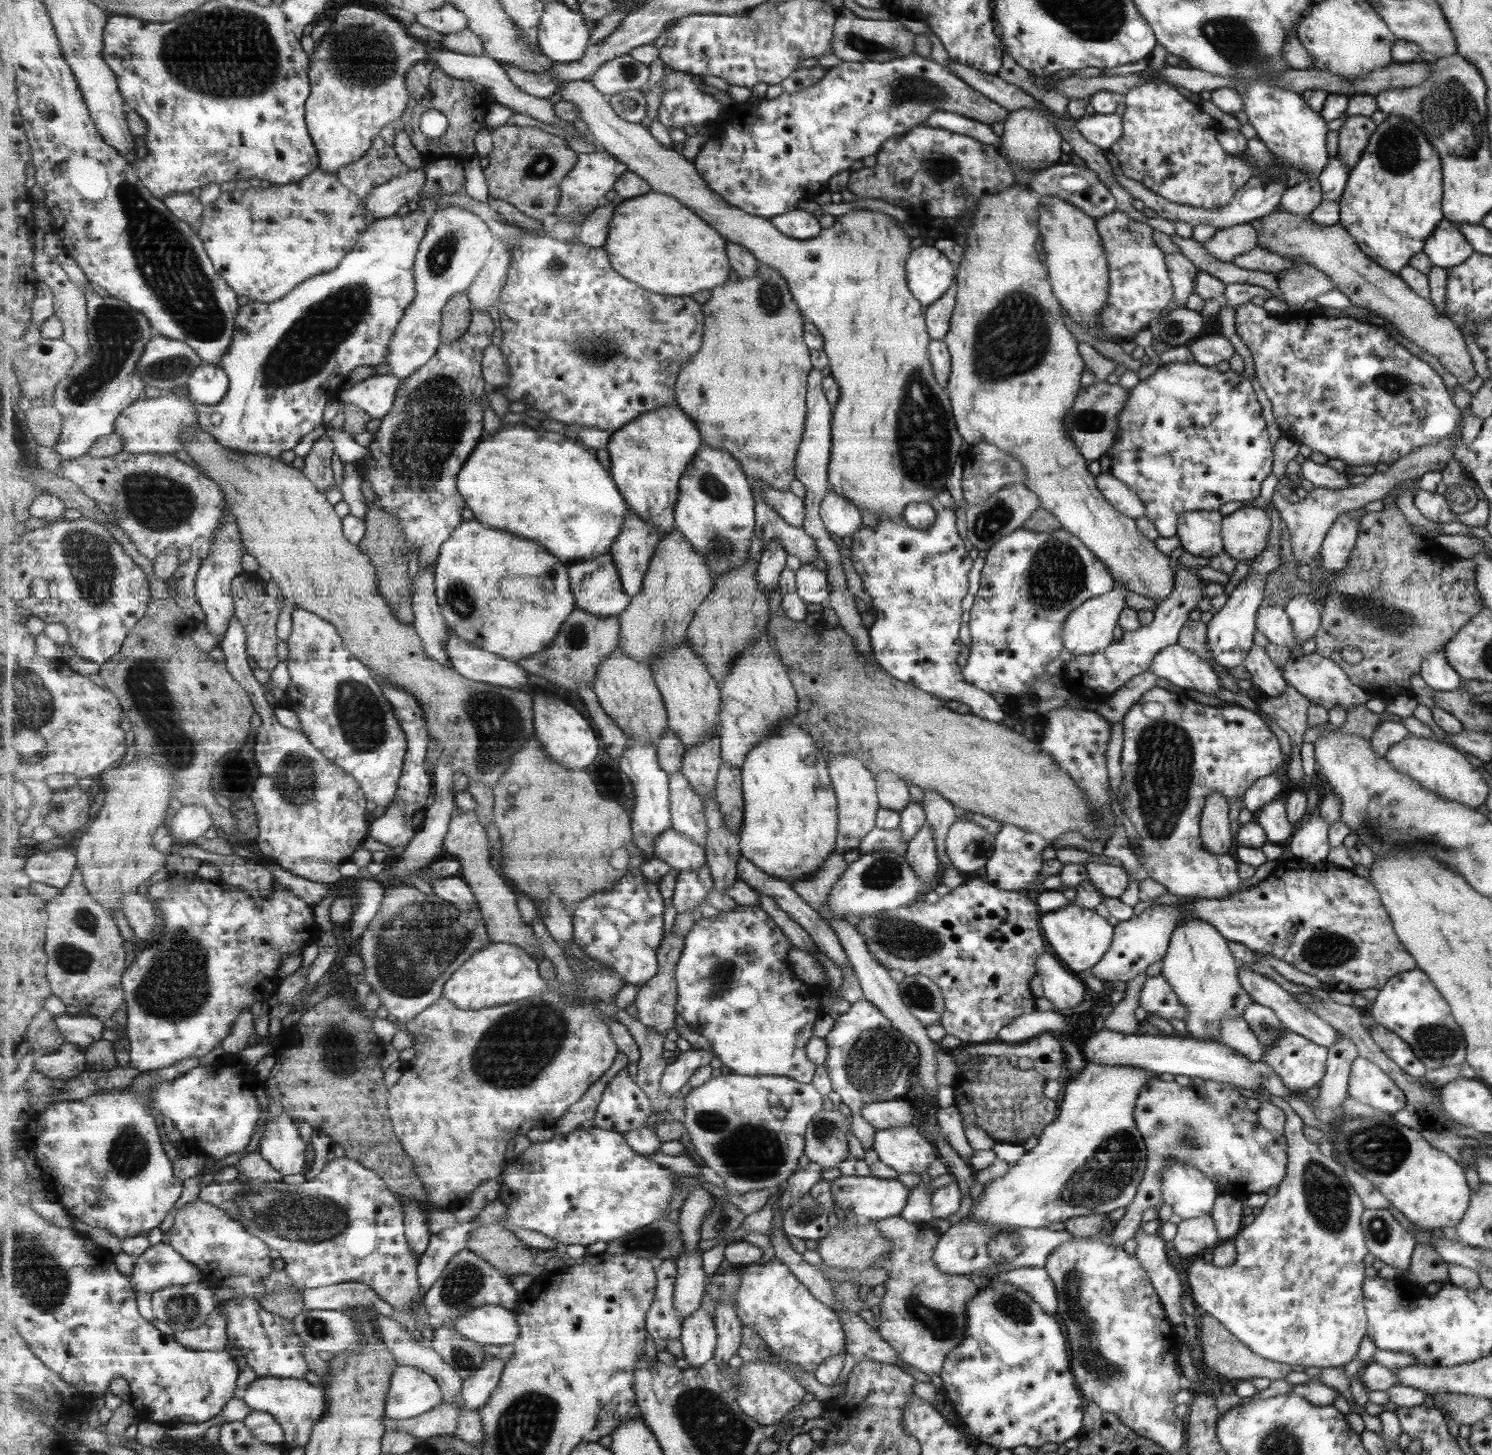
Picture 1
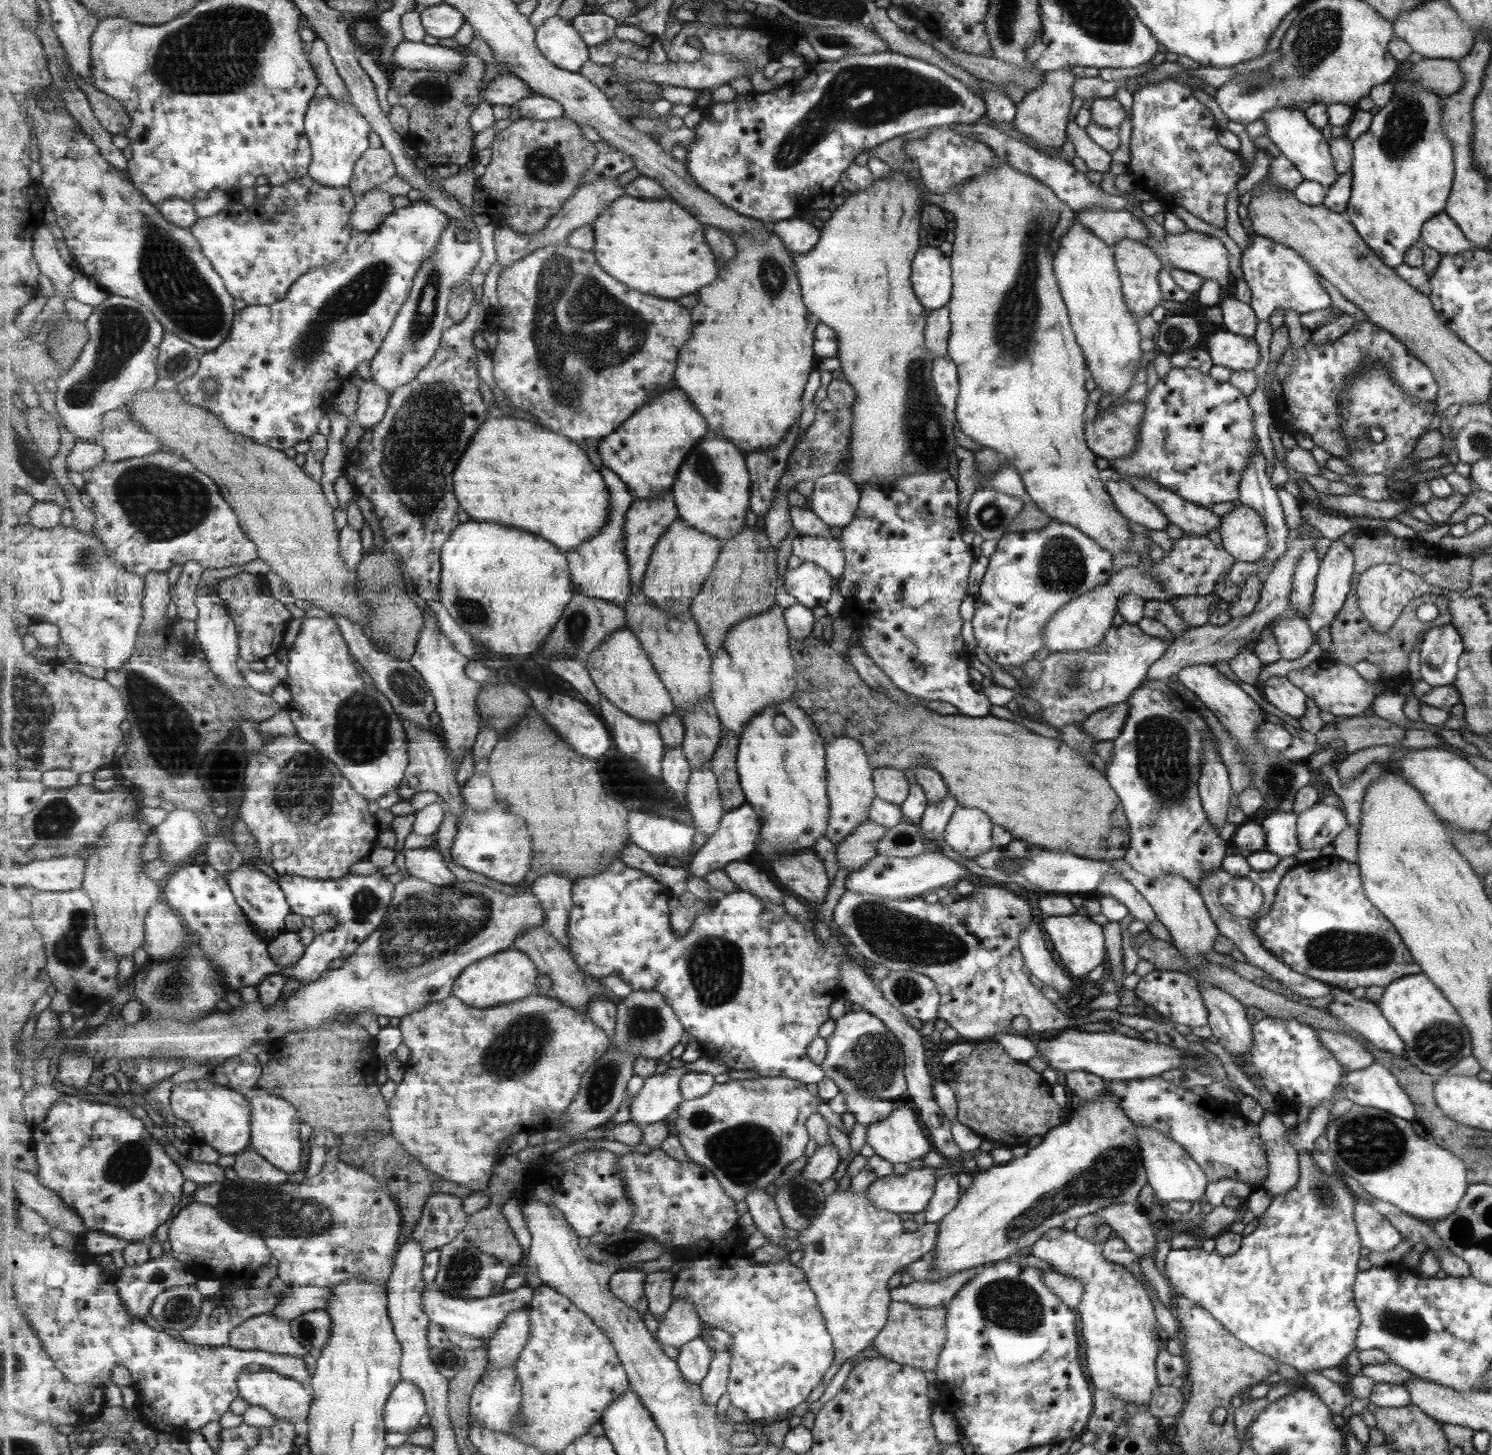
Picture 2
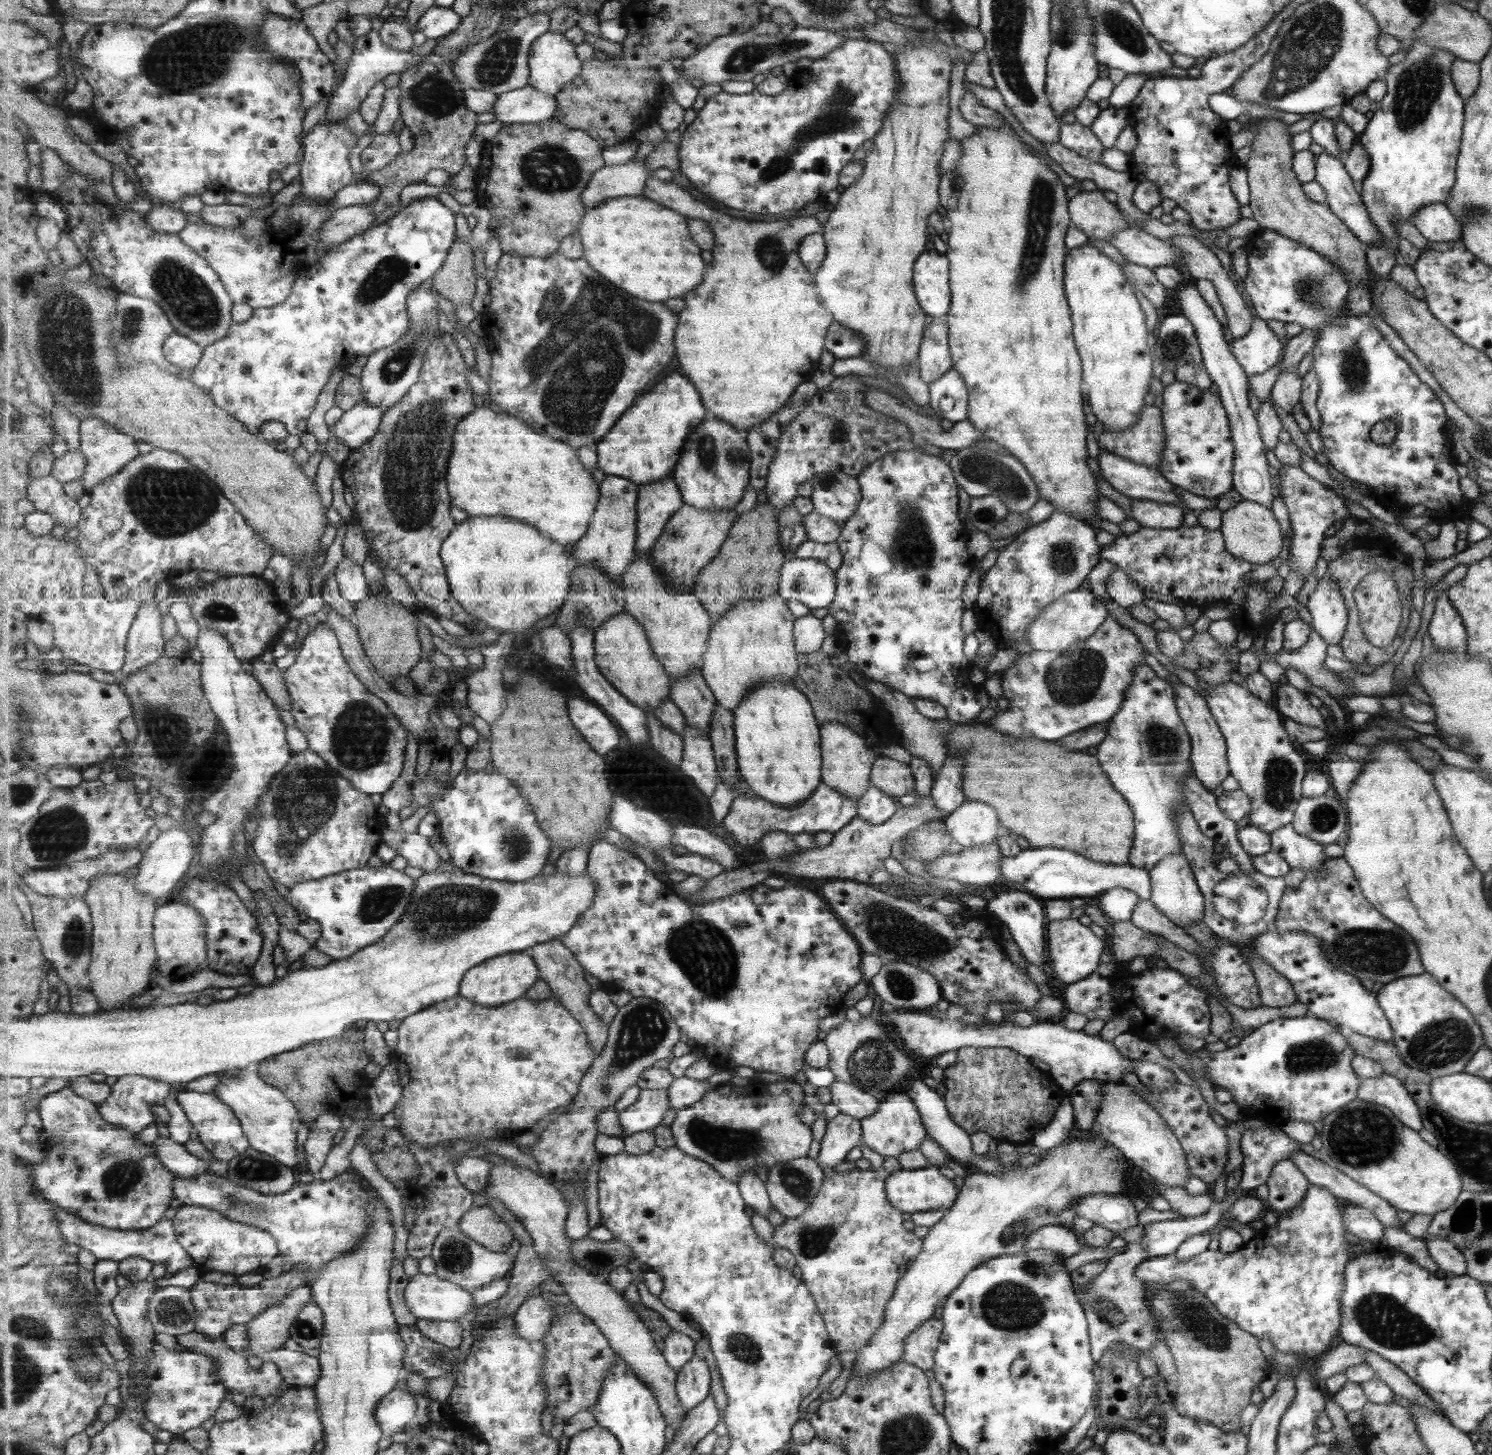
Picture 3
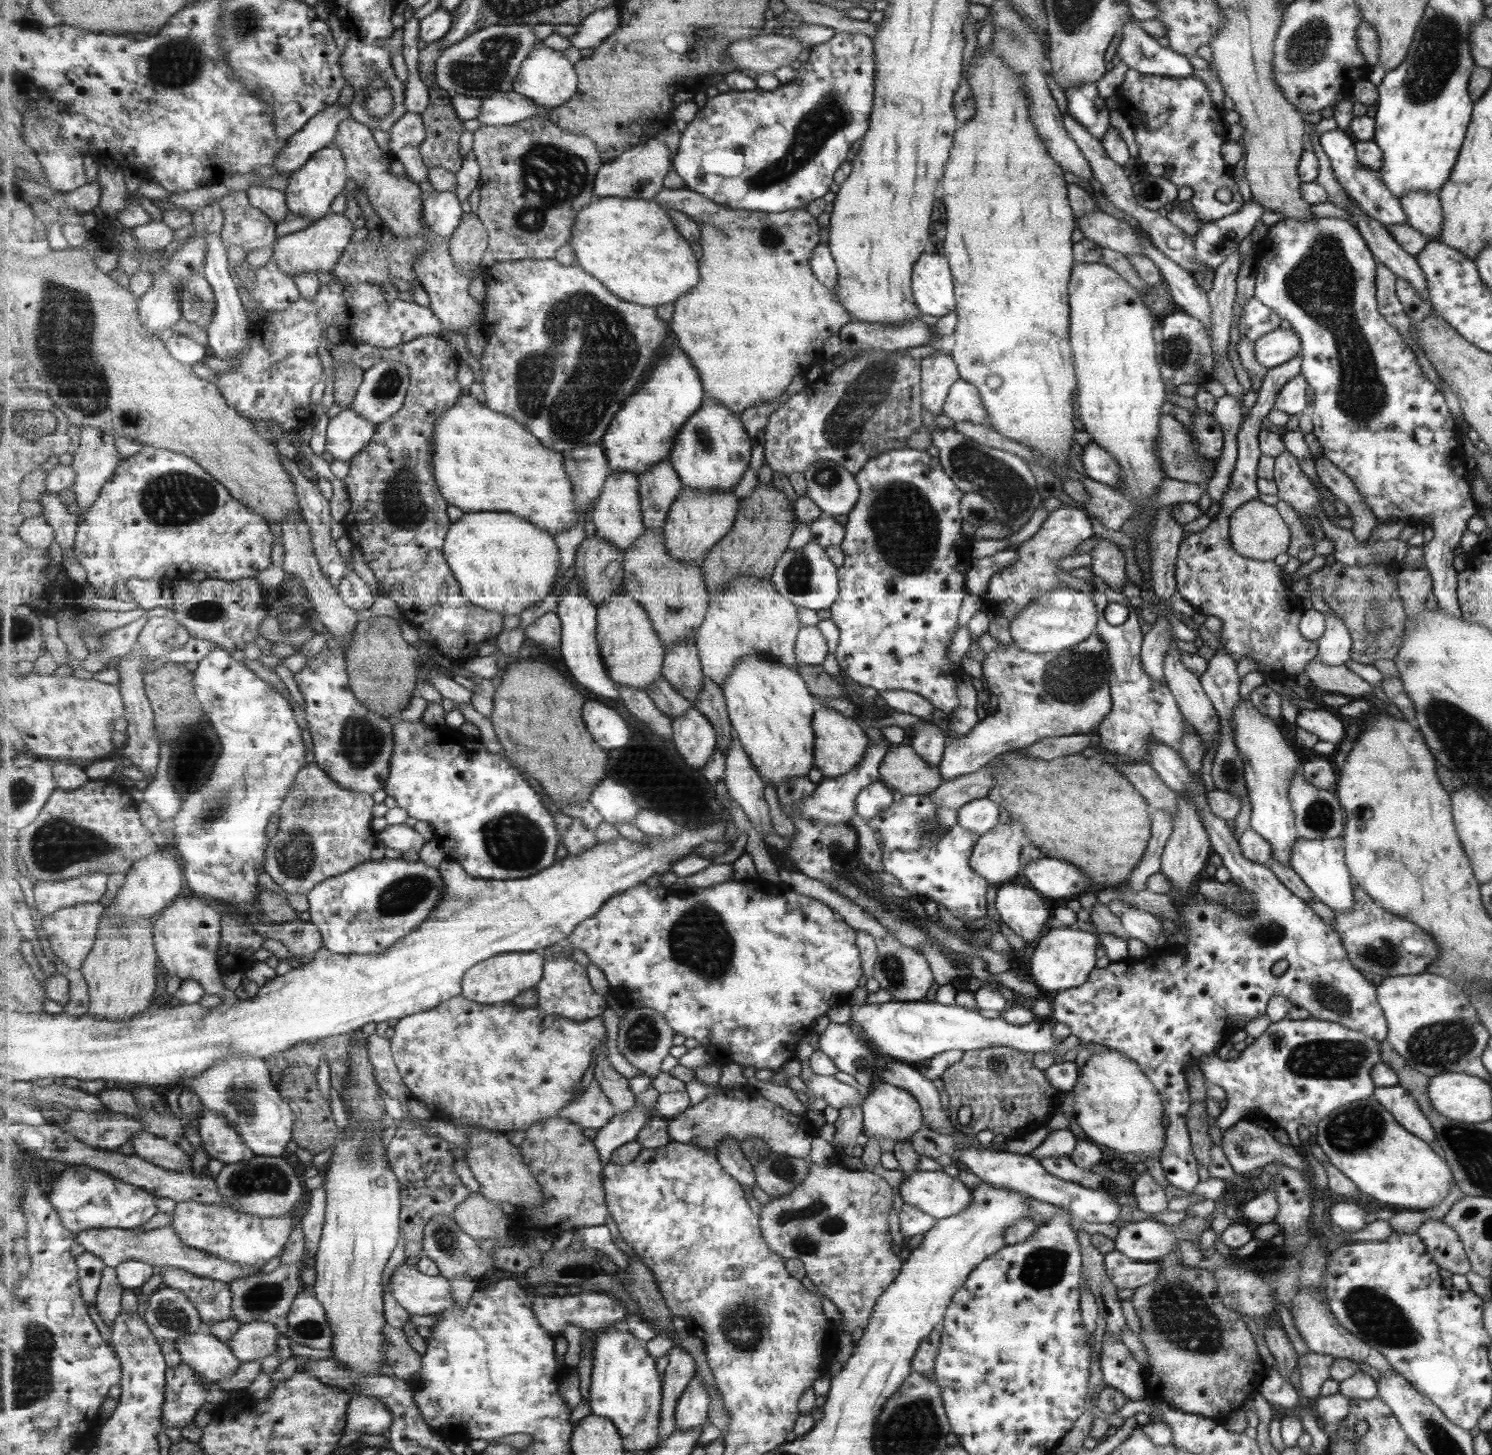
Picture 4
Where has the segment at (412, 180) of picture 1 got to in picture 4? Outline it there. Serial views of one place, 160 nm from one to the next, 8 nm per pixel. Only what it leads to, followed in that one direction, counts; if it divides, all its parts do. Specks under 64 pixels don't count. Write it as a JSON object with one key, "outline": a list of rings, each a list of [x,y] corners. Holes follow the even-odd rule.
{"outline":[[[331,211],[325,218],[314,222],[311,226],[280,237],[272,248],[271,258],[278,262],[289,277],[303,272],[315,273],[319,270],[331,273],[350,246],[355,229],[355,224],[345,214],[335,214]]]}

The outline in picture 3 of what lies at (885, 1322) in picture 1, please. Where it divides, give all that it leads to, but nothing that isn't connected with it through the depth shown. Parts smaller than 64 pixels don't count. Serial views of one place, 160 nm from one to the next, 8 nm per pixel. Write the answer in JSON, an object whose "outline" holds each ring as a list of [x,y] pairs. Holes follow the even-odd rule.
{"outline":[[[933,1316],[927,1322],[919,1324],[913,1331],[907,1333],[905,1342],[902,1344],[901,1360],[932,1373],[934,1354],[941,1332],[942,1320],[935,1319]]]}

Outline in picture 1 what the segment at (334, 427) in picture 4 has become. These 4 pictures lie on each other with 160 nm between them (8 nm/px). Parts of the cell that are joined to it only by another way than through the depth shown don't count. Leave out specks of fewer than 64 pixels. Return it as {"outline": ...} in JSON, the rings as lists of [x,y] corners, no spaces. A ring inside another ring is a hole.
{"outline":[[[374,374],[347,390],[338,399],[342,404],[356,404],[372,418],[384,419],[394,407],[402,380],[395,375]]]}

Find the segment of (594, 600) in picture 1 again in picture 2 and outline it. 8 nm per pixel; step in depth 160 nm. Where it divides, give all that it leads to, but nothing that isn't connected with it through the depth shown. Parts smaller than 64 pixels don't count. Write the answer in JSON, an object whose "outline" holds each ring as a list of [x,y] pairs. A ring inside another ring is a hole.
{"outline":[[[607,465],[601,466],[602,475],[612,494],[610,522],[593,539],[582,544],[579,548],[567,552],[571,574],[576,592],[581,592],[591,598],[600,598],[626,608],[632,595],[632,578],[630,563],[626,555],[626,514],[630,510],[635,496],[616,472]]]}

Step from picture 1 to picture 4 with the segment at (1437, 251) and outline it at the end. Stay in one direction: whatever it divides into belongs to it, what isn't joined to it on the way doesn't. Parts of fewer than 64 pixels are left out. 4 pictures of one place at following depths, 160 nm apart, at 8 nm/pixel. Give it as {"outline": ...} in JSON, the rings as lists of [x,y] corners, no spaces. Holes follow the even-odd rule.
{"outline":[[[1411,192],[1399,199],[1406,224],[1435,239],[1442,230],[1442,206],[1438,192]]]}

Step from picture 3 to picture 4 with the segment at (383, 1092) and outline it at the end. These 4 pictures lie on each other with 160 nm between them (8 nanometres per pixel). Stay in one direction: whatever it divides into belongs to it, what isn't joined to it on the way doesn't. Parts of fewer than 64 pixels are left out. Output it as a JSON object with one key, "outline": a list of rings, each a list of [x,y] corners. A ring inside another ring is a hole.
{"outline":[[[324,1185],[312,1191],[311,1195],[310,1210],[300,1226],[302,1226],[305,1235],[306,1258],[316,1260],[326,1221],[328,1192]]]}

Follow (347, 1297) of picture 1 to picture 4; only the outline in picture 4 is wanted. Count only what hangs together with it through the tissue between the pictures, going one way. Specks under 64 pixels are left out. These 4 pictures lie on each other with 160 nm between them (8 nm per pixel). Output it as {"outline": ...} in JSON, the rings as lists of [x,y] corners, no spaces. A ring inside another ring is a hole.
{"outline":[[[253,1321],[244,1323],[237,1334],[227,1344],[239,1360],[245,1362],[261,1361],[265,1356],[277,1352],[279,1327],[272,1322]]]}

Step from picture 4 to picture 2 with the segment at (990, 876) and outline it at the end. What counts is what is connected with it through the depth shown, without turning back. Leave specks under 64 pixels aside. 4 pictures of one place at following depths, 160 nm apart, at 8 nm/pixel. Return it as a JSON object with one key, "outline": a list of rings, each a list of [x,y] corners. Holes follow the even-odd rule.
{"outline":[[[937,850],[927,851],[914,857],[897,858],[875,855],[860,869],[850,872],[844,881],[844,890],[871,894],[885,900],[915,899],[931,888],[951,888],[965,876],[967,869],[963,865],[945,857]]]}

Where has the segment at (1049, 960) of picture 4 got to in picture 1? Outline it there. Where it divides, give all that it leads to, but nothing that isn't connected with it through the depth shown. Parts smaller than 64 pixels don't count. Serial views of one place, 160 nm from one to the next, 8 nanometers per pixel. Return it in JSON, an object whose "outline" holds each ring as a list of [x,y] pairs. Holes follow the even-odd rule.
{"outline":[[[1071,902],[1056,911],[1043,913],[1040,918],[1042,932],[1046,936],[1048,948],[1071,972],[1083,974],[1083,970],[1098,964],[1102,956],[1110,948],[1113,926],[1105,922],[1105,918],[1097,916],[1095,910],[1081,908]]]}

